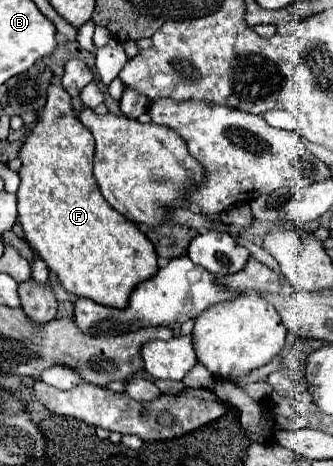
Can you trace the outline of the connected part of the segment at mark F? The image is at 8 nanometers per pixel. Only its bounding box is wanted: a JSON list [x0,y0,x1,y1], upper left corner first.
[18,85,158,307]

